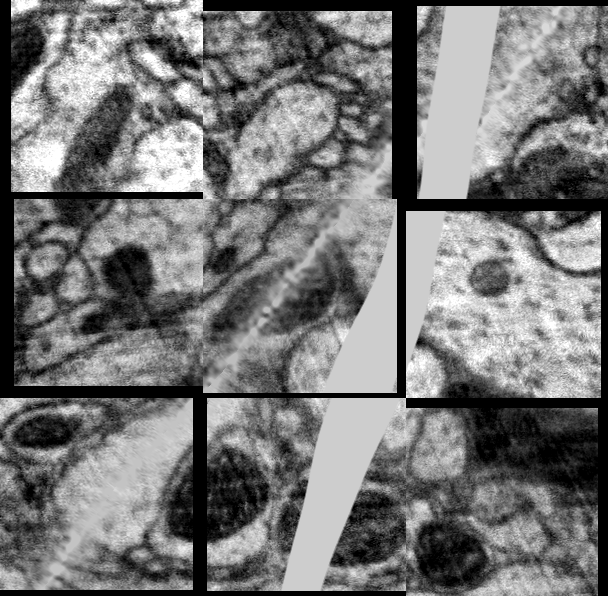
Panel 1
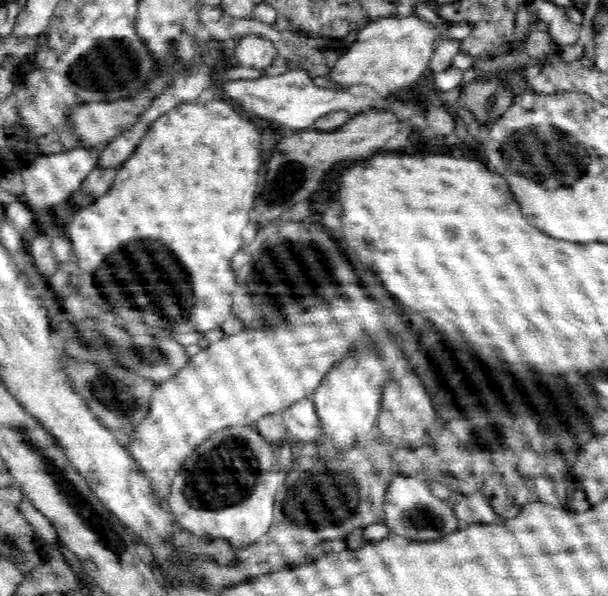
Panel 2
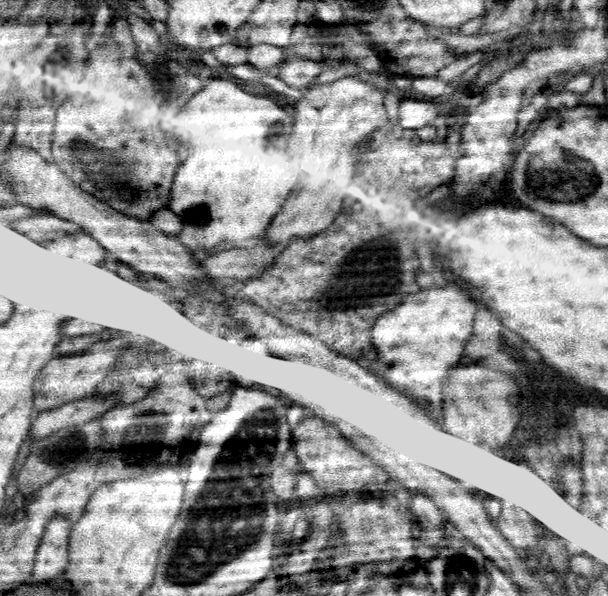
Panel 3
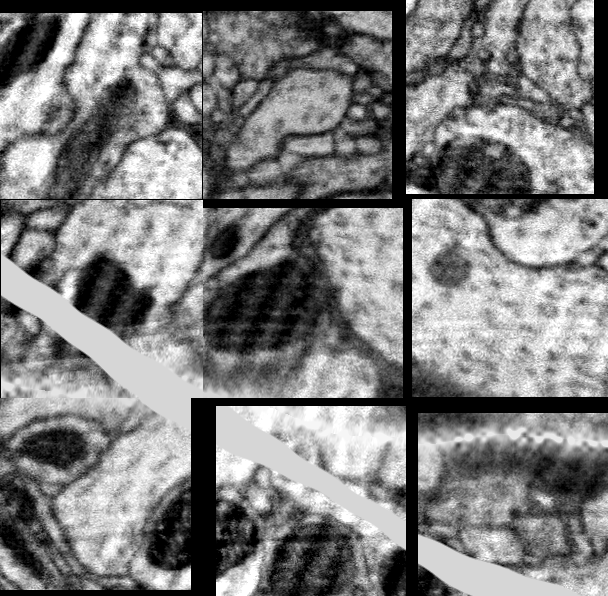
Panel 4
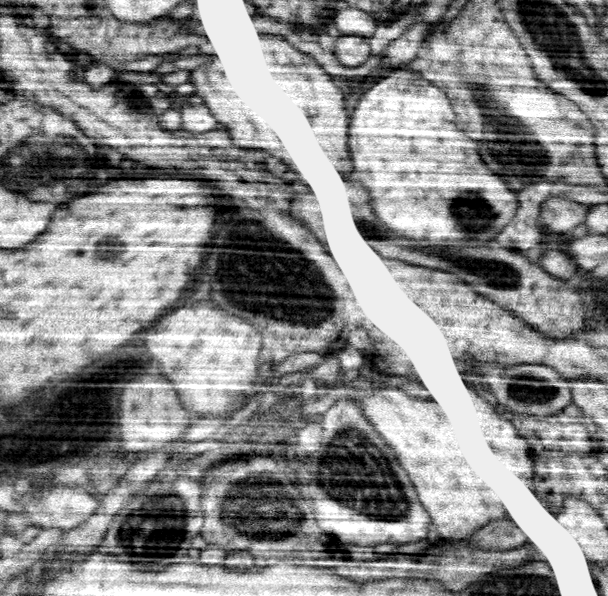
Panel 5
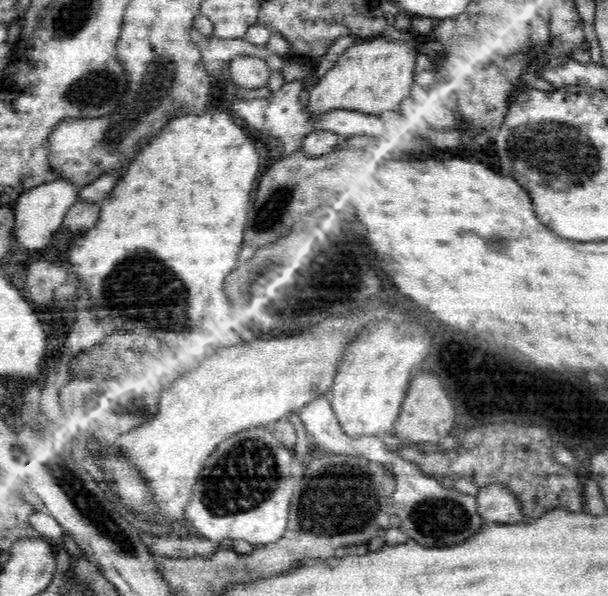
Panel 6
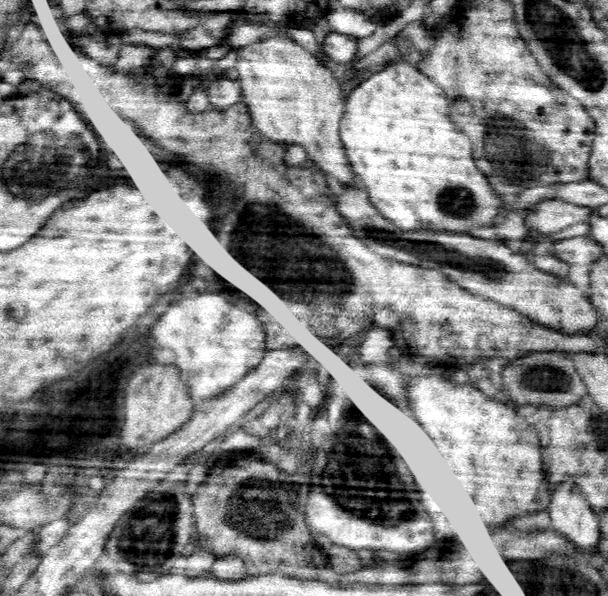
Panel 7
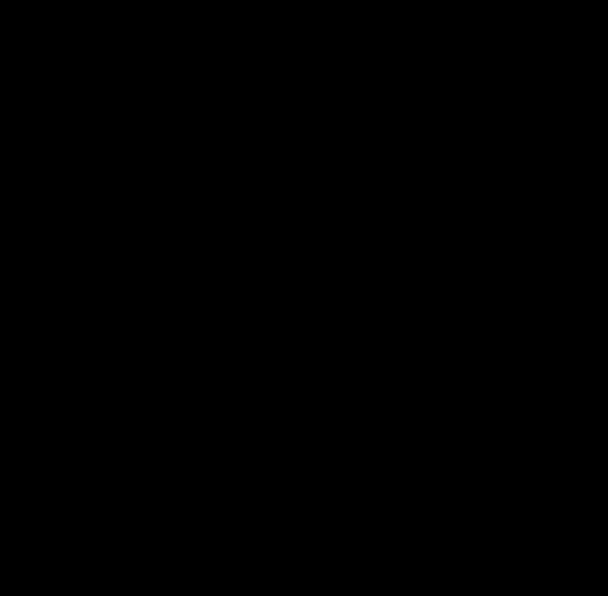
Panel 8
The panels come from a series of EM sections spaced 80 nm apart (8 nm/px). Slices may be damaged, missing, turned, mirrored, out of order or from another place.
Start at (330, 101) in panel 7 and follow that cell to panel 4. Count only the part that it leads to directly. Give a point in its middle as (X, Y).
(308, 102)

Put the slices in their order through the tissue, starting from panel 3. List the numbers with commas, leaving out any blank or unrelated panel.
3, 7, 5, 1, 4, 6, 2

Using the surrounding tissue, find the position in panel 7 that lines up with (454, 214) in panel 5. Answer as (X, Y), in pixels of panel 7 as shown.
(449, 214)

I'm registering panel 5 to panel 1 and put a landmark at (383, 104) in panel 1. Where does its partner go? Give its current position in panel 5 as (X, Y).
(134, 79)

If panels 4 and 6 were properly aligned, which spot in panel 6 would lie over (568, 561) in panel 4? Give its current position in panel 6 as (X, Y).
(579, 523)

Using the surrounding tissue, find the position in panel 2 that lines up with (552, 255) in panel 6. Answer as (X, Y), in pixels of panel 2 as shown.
(543, 256)

